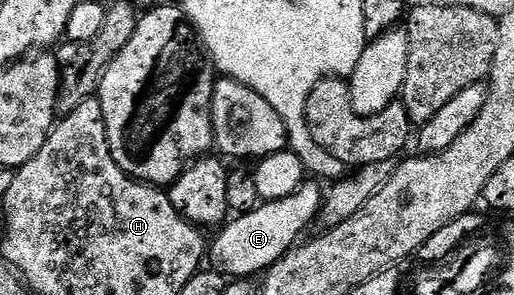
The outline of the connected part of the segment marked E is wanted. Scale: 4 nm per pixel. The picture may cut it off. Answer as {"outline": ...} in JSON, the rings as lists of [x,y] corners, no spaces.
{"outline":[[[313,179],[306,180],[287,199],[275,199],[257,206],[250,213],[234,216],[220,226],[217,238],[212,238],[207,249],[207,261],[230,279],[253,279],[264,274],[284,253],[288,253],[302,240],[301,232],[312,221],[318,220],[323,208],[323,189]]]}

